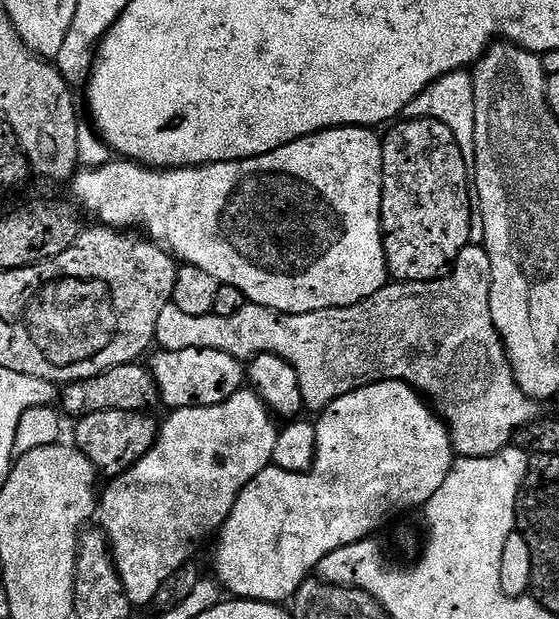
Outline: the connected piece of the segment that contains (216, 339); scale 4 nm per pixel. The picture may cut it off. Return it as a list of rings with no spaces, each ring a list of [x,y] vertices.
[[[471,243],[460,251],[460,255],[454,260],[450,274],[435,281],[400,281],[388,283],[376,295],[364,299],[355,305],[340,307],[339,309],[325,309],[324,311],[312,311],[311,313],[277,313],[275,309],[260,307],[246,303],[242,309],[227,318],[220,318],[217,314],[208,315],[187,315],[180,311],[172,303],[160,311],[160,320],[156,322],[156,335],[154,336],[157,348],[168,351],[188,351],[188,347],[197,349],[211,349],[212,351],[224,351],[228,355],[238,358],[239,361],[249,362],[251,357],[261,353],[271,353],[280,355],[282,359],[288,359],[292,367],[296,367],[296,375],[300,375],[300,391],[302,392],[302,404],[307,410],[315,409],[321,411],[327,409],[336,399],[348,395],[365,385],[373,385],[375,381],[403,381],[417,389],[423,398],[432,406],[435,413],[446,422],[446,428],[450,431],[450,442],[454,445],[455,454],[459,458],[463,457],[496,457],[503,449],[513,442],[519,429],[529,425],[531,421],[539,416],[539,402],[528,396],[525,391],[516,383],[516,375],[510,366],[510,360],[506,354],[504,343],[496,331],[496,323],[492,323],[492,311],[490,310],[490,292],[492,291],[492,263],[488,259],[485,248],[481,244]]]

